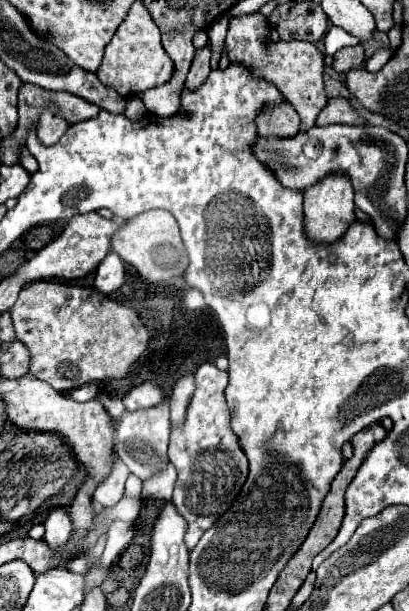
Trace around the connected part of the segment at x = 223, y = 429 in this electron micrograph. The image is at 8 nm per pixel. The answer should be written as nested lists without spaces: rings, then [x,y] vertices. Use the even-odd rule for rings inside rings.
[[[203,363],[195,371],[197,389],[187,407],[185,421],[179,427],[171,427],[169,461],[177,469],[177,483],[171,501],[189,523],[185,533],[189,549],[193,549],[217,517],[229,509],[247,479],[247,457],[231,431],[231,413],[225,401],[227,381],[225,371],[219,371],[213,363]]]

